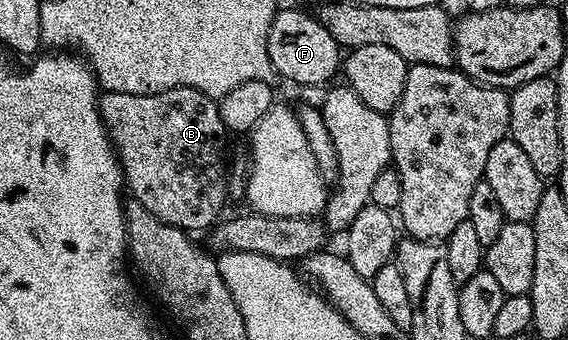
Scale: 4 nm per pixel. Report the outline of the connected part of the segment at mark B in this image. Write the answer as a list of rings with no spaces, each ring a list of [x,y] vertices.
[[[180,86],[154,94],[107,90],[100,95],[99,105],[133,200],[159,220],[186,232],[204,231],[222,217],[221,209],[227,203],[227,131],[214,99]]]

